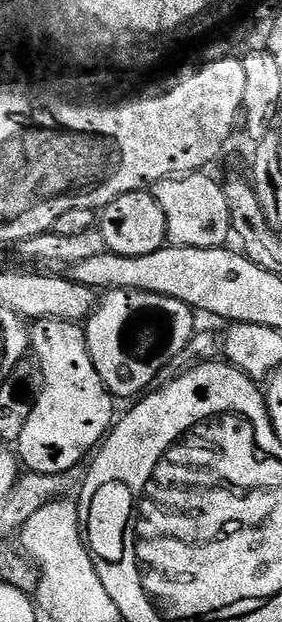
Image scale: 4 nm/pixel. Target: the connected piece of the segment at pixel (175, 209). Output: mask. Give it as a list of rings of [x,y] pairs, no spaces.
[[[208,174],[170,176],[154,185],[153,196],[161,206],[167,220],[167,238],[170,246],[188,248],[219,248],[232,234],[232,219],[224,189],[215,184]]]

